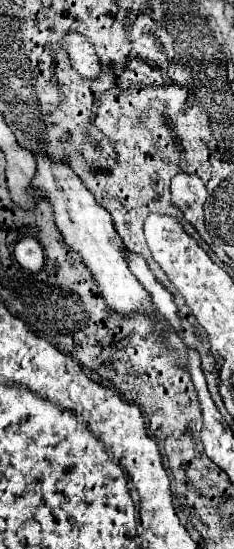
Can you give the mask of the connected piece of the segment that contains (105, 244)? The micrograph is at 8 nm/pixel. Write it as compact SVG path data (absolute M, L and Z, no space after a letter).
M41 151L35 155L35 163L37 163L37 173L31 183L43 193L43 197L51 201L59 231L63 233L67 245L77 249L77 253L83 257L83 263L89 267L89 271L93 271L93 277L97 279L97 285L103 293L107 307L121 313L139 313L143 307L153 309L153 301L149 299L149 293L141 287L139 279L129 271L121 243L115 241L117 231L113 229L109 211L105 211L95 201L93 193L71 171L69 161L51 159L45 151Z

